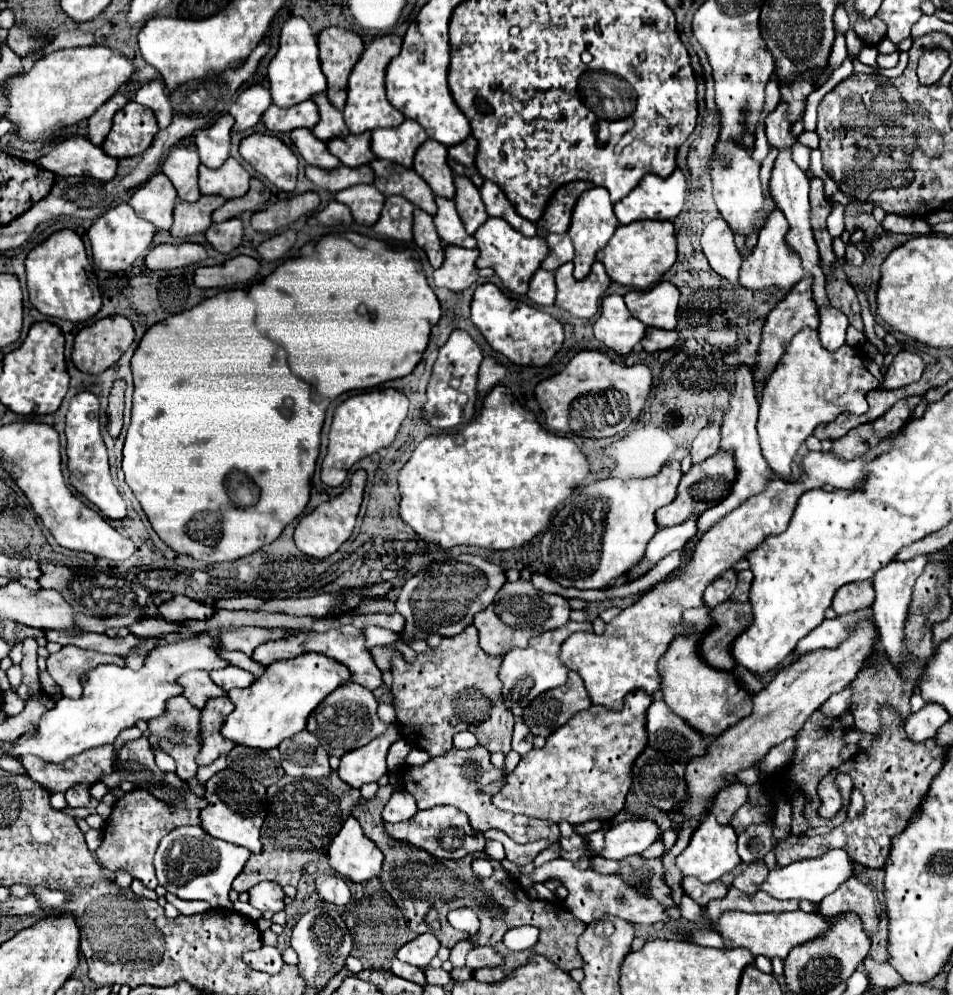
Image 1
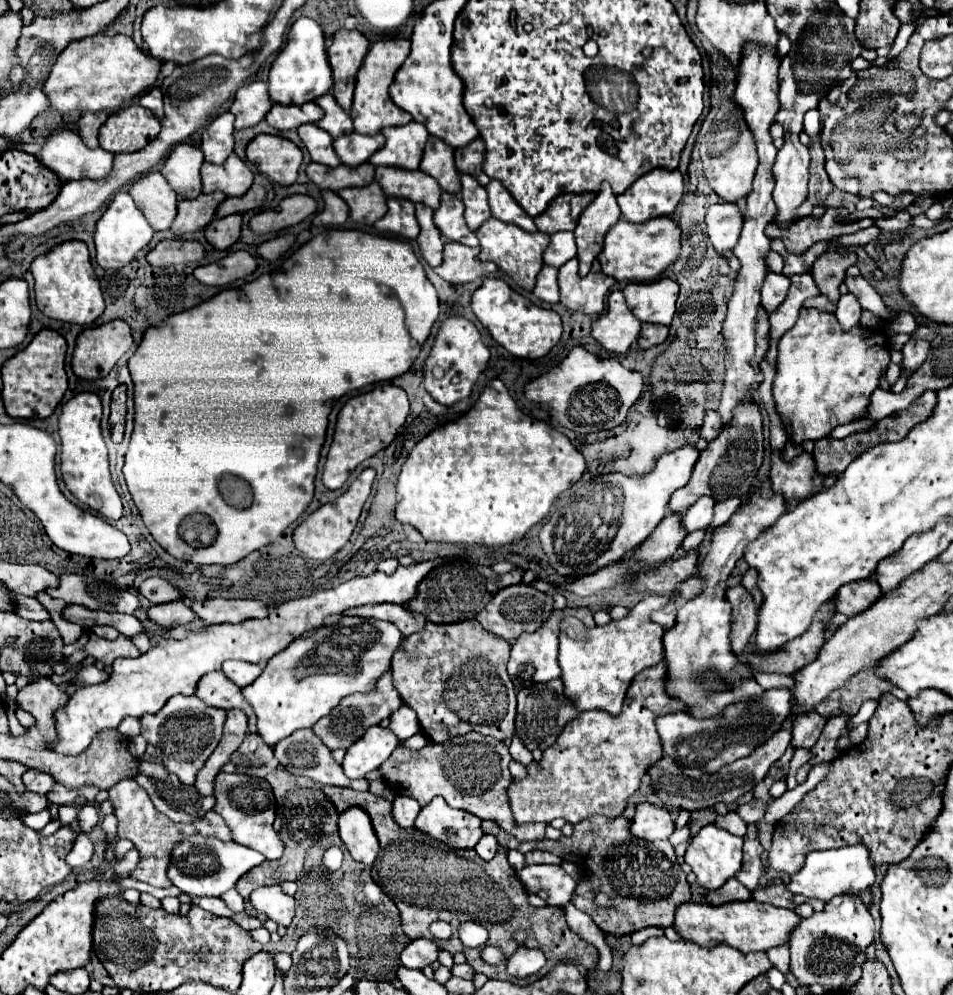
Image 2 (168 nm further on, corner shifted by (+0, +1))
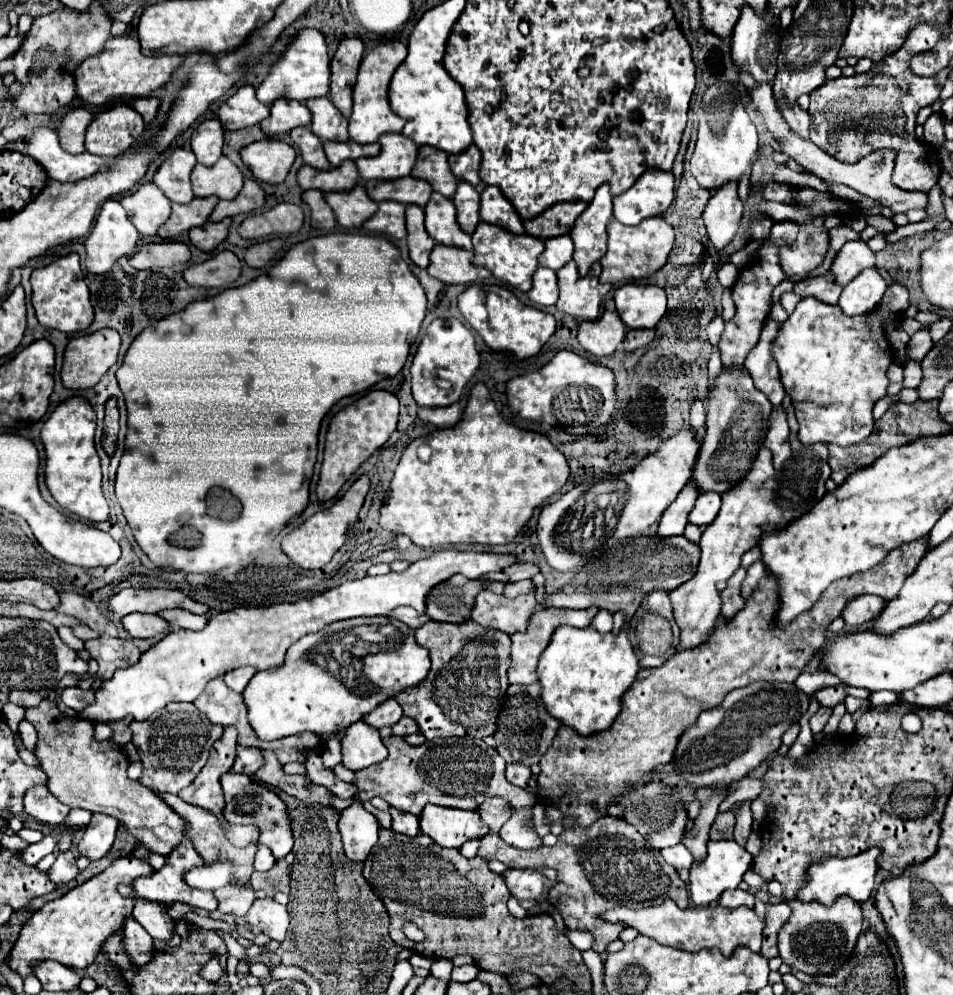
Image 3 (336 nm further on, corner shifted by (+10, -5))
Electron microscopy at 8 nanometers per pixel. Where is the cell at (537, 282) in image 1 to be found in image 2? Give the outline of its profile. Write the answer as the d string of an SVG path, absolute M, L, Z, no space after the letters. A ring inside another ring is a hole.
M544 265L542 271L536 277L536 285L534 285L534 295L546 303L558 303L558 283L556 283L556 275L558 271L554 267Z

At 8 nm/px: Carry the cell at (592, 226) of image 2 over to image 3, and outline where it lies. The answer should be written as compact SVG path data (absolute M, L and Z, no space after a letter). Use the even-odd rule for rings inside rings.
M604 183L594 199L588 203L588 209L576 219L570 237L574 241L574 261L580 275L586 275L598 259L606 255L606 225L612 219L612 195L610 187Z

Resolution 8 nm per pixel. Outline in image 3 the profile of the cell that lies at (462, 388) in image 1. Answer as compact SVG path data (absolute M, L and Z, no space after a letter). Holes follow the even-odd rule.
M434 319L422 343L418 345L418 351L412 359L412 395L414 401L420 407L448 407L456 403L462 393L466 383L472 379L480 365L480 357L476 351L474 335L472 331L462 325L458 319Z

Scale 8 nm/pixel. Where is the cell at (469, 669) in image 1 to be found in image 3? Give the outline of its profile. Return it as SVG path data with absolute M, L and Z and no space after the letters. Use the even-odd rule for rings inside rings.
M468 619L464 623L440 623L440 621L428 621L424 623L420 629L416 629L416 639L420 645L428 647L430 649L430 659L432 659L432 671L428 675L428 679L424 683L420 683L420 687L414 687L414 689L408 689L404 691L404 695L396 695L396 701L402 705L404 709L404 715L406 717L412 717L418 721L420 725L420 733L426 735L426 739L436 739L436 737L452 737L452 735L458 735L458 737L478 737L478 739L484 739L484 737L490 737L492 731L496 731L496 719L498 719L498 713L500 713L500 703L504 699L504 691L508 689L508 665L510 665L510 637L504 633L504 631L496 631L496 629L486 629L482 625L478 625L476 621Z

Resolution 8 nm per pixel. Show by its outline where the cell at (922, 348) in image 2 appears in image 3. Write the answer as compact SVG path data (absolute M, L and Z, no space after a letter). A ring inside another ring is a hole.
M920 329L912 339L910 339L910 343L908 343L908 355L912 357L912 359L918 359L918 361L922 361L924 359L924 355L932 349L932 337L930 337L930 331L928 329Z

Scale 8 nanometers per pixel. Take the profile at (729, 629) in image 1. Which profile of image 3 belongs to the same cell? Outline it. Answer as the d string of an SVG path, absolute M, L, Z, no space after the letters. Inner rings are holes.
M740 567L730 579L728 579L728 587L722 591L722 617L730 619L734 617L742 607L744 607L744 599L740 597L740 583L744 581L746 569Z

